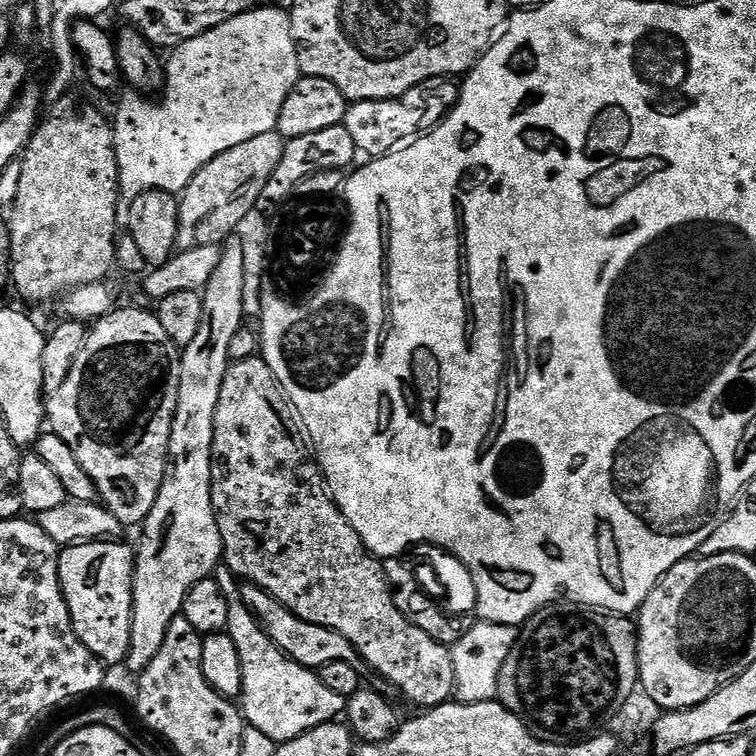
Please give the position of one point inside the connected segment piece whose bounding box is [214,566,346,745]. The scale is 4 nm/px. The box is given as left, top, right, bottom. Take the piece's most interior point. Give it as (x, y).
(283, 699)

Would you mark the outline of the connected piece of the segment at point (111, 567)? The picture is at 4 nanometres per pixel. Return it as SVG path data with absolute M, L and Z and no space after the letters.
M111 539L107 540L93 540L90 544L74 544L68 547L65 547L63 551L60 553L60 585L62 586L62 590L64 591L64 601L66 602L66 606L70 610L70 622L74 626L74 634L78 634L78 638L82 642L82 646L86 646L86 650L90 650L90 654L94 654L99 658L99 660L105 666L112 666L112 664L120 664L123 665L125 661L128 659L128 651L130 650L130 626L132 625L132 577L134 575L134 552L130 547L127 548L124 544L116 544L120 542L113 542Z

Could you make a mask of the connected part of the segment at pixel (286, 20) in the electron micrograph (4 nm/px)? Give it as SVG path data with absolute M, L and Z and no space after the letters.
M261 6L253 12L238 14L238 18L230 18L230 22L222 22L222 26L214 26L214 30L206 30L206 34L198 34L198 38L190 38L186 43L180 44L177 48L171 49L166 60L166 75L164 78L164 90L159 97L160 104L155 104L155 99L149 98L141 93L131 90L125 91L125 96L121 98L120 105L116 108L116 120L111 121L112 133L114 134L114 146L116 147L116 157L118 158L118 174L120 175L120 203L127 206L138 198L138 194L146 194L150 190L162 190L179 194L186 190L190 178L202 170L218 154L223 154L226 150L238 146L241 142L247 142L250 138L255 138L258 134L276 131L278 114L282 114L282 102L286 102L286 94L294 90L294 86L300 81L300 67L298 66L298 50L292 37L292 17L287 11L280 8L267 8Z

